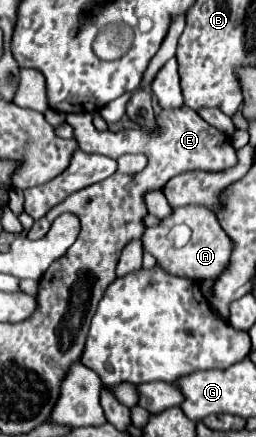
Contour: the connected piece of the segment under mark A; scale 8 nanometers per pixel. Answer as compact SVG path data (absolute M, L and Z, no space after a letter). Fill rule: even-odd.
M195 205L173 209L171 217L165 217L157 227L147 227L145 235L143 235L143 249L157 259L157 265L165 267L167 273L173 273L177 277L195 279L195 281L217 279L219 273L225 271L225 267L227 267L229 259L231 259L231 247L235 247L235 245L231 243L231 237L227 237L227 233L219 225L217 215L211 213L205 207L195 207ZM177 223L185 223L193 231L189 243L185 247L181 247L181 249L175 249L171 245L171 241L167 239L167 233Z

